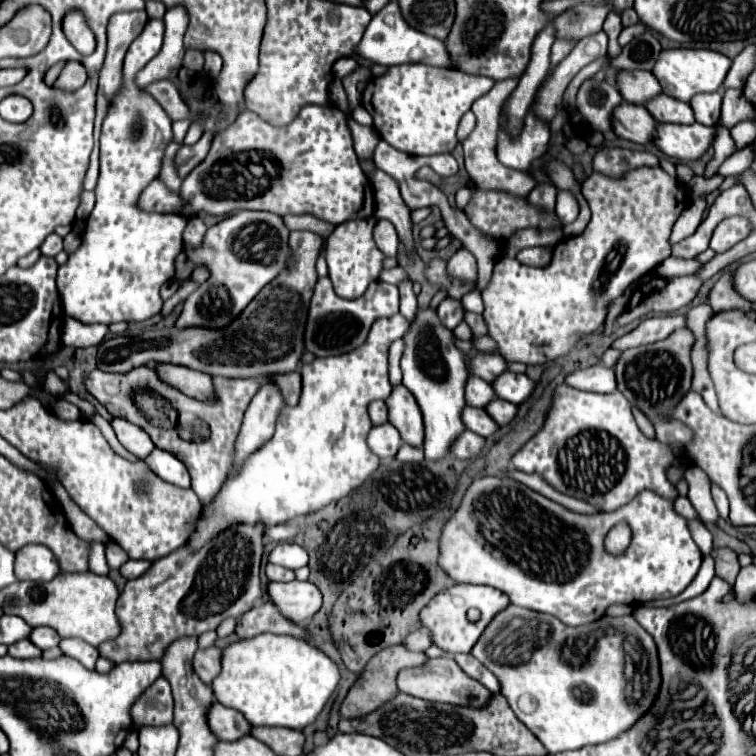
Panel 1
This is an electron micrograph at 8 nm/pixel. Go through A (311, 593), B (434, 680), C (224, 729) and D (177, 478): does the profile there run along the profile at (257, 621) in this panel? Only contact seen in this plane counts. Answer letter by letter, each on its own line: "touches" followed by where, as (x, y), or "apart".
A: touches (284, 614)
B: apart
C: apart
D: apart

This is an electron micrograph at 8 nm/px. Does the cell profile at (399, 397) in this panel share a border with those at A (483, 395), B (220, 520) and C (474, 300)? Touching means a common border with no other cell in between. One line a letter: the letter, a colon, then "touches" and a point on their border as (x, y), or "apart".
A: apart
B: touches (389, 394)
C: apart

